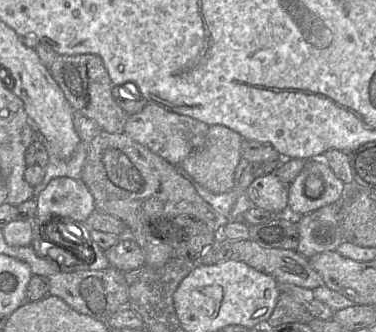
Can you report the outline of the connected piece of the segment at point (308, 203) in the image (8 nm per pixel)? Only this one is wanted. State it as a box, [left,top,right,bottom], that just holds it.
[288,158,344,216]

